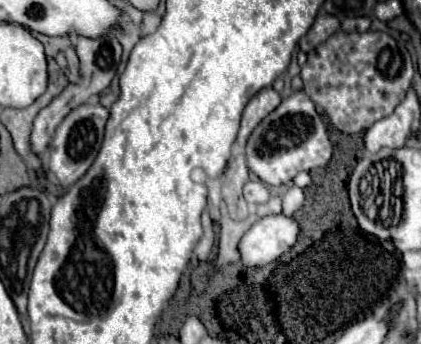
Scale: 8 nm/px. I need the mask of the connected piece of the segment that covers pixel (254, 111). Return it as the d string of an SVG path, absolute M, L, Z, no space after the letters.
M267 86L267 88L263 88L263 90L259 90L259 92L249 100L249 104L247 104L245 110L243 110L241 130L239 130L237 142L239 142L241 146L245 146L249 134L253 132L253 128L257 126L257 122L261 122L261 118L265 118L265 114L273 112L279 104L281 104L281 94L279 94L273 86Z

